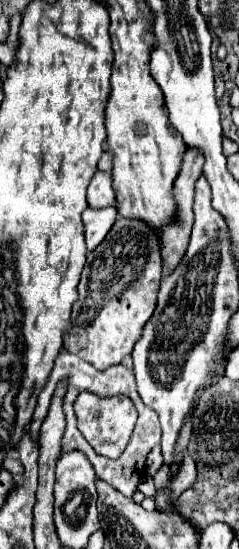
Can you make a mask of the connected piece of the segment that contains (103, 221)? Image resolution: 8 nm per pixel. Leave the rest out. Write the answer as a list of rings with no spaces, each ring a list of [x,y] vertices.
[[[86,208],[82,214],[82,222],[84,222],[84,236],[86,236],[86,248],[88,252],[94,250],[110,232],[112,224],[116,222],[116,208],[102,208],[102,210],[94,210],[94,208]]]

